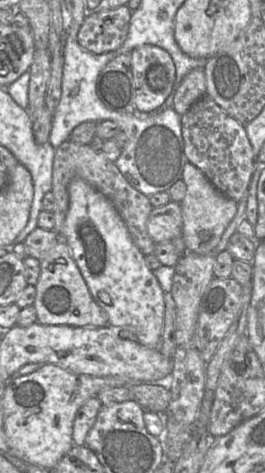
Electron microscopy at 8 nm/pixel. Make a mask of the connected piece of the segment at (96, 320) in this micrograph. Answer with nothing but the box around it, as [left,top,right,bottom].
[33,240,108,327]

